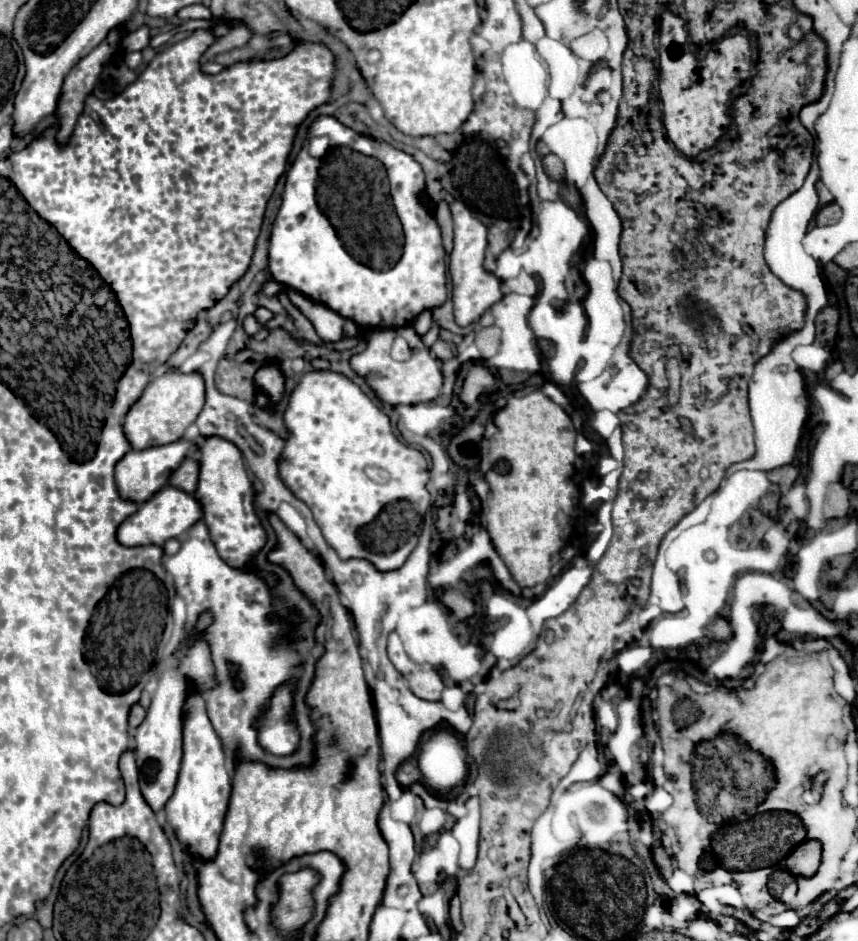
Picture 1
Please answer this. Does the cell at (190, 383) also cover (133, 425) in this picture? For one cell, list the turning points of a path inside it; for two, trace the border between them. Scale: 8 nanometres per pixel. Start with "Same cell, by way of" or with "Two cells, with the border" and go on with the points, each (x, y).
Same cell, by way of (146, 407), (142, 420)

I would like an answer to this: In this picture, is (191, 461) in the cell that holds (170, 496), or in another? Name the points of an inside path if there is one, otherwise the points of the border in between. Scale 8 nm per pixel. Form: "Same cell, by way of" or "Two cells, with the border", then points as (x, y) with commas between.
Two cells, with the border (169, 483), (173, 484), (174, 486), (177, 486), (178, 488), (181, 488), (182, 490), (184, 490), (184, 492), (189, 492), (190, 494), (194, 495)

